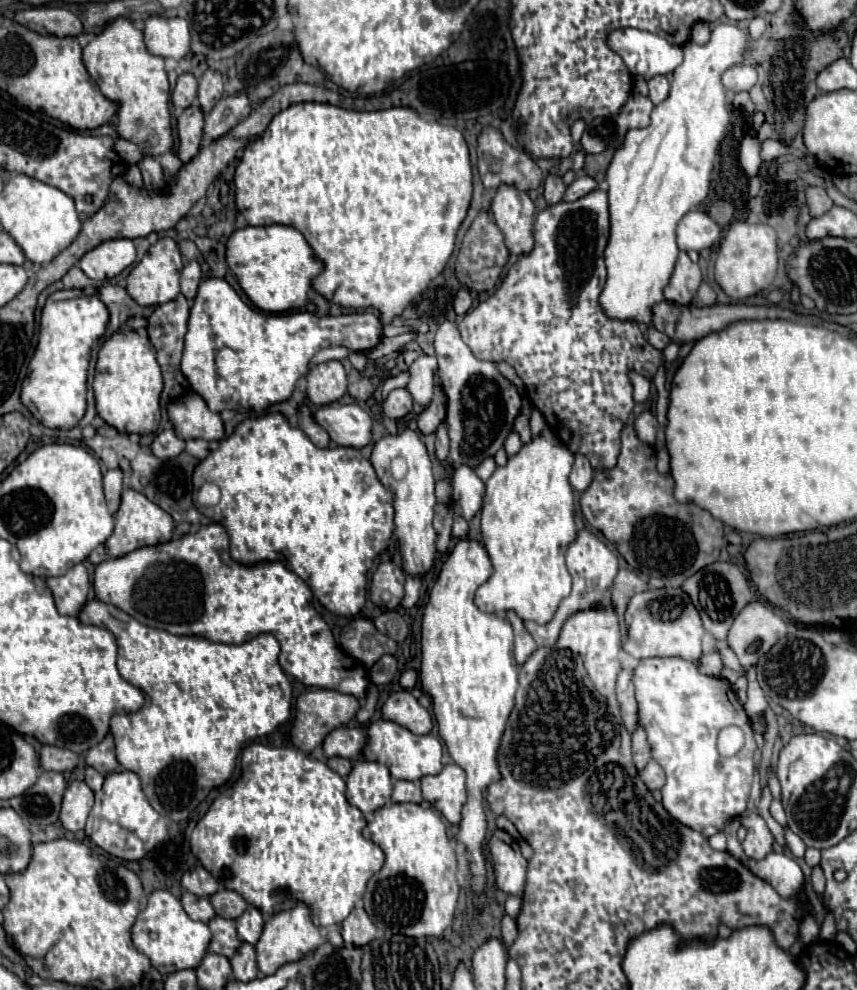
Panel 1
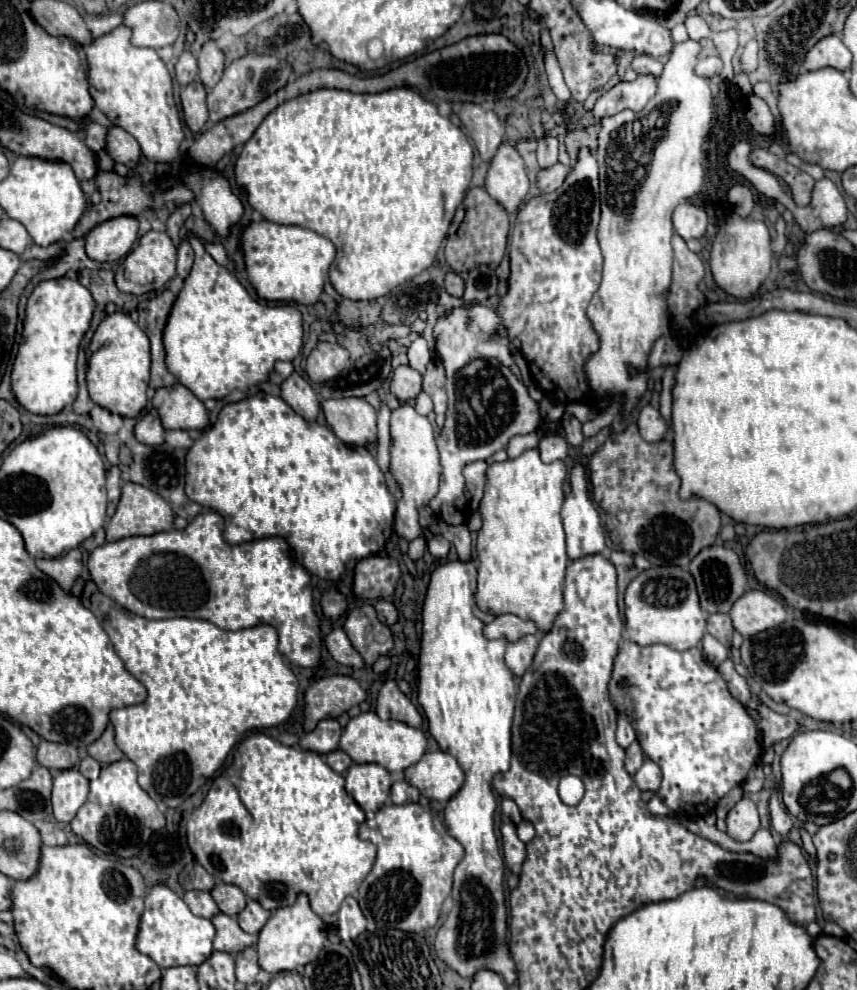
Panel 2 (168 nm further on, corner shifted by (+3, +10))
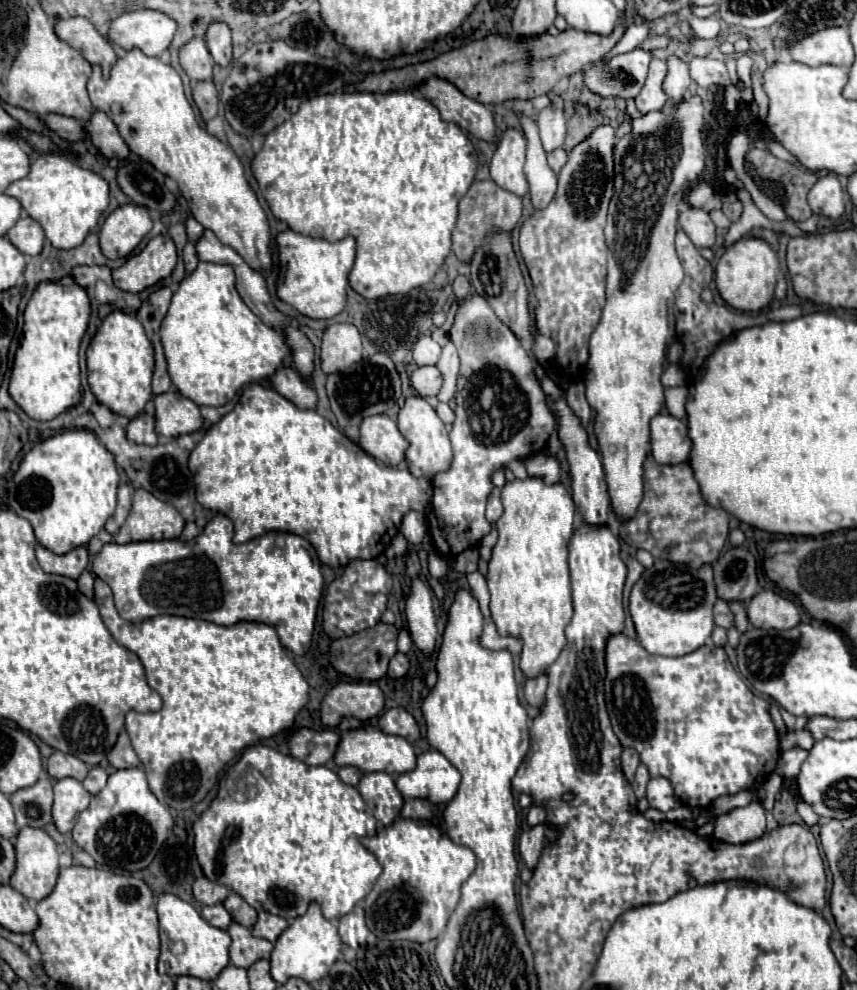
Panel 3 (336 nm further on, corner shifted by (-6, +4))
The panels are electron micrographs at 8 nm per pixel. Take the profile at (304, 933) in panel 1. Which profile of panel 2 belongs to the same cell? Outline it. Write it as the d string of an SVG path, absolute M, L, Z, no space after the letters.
M299 894L293 906L283 906L275 910L271 918L267 920L267 924L263 926L263 930L259 932L259 938L255 944L259 952L259 966L271 974L305 966L317 958L319 950L323 948L325 938L327 938L325 922L311 910L307 896Z

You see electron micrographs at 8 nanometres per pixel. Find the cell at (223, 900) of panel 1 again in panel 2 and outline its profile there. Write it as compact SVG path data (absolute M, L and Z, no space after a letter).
M223 882L215 884L215 888L211 890L211 896L217 902L219 910L229 916L237 916L245 908L245 902L247 902L247 896L243 894L241 888L233 884L223 884Z

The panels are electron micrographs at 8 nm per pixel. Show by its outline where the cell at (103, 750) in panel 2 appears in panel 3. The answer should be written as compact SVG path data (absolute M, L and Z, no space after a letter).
M124 730L120 732L116 746L108 754L108 762L114 768L134 768L134 766L140 766L140 760L138 760L138 756L136 756L136 752L134 752L134 748L130 744L130 738L128 738L128 734Z

